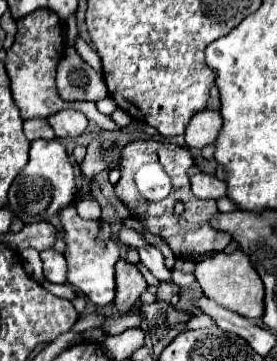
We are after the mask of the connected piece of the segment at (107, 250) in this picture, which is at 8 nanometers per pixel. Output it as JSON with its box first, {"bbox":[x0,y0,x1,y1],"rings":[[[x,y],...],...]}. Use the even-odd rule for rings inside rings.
{"bbox":[61,205,121,307],"rings":[[[75,205],[61,207],[61,225],[65,231],[65,259],[67,259],[67,283],[77,287],[95,307],[105,307],[115,301],[115,263],[121,259],[121,243],[111,231],[111,223],[105,219],[81,219]]]}

